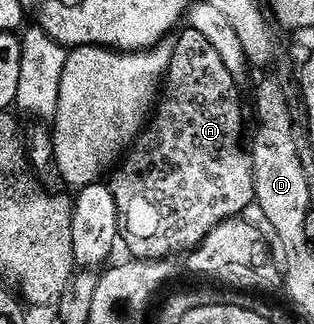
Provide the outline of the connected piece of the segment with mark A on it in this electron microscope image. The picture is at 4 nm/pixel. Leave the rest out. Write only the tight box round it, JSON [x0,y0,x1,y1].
[110,27,256,260]

